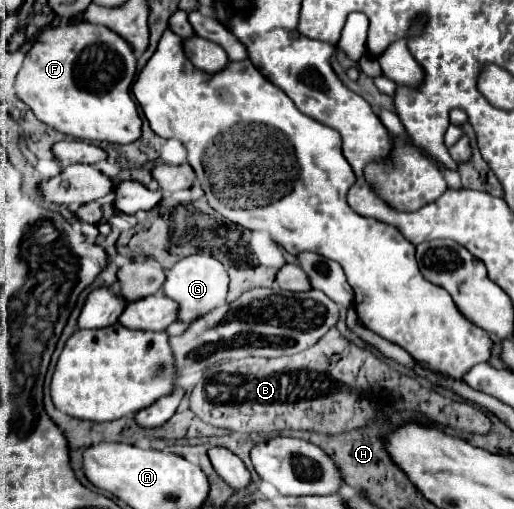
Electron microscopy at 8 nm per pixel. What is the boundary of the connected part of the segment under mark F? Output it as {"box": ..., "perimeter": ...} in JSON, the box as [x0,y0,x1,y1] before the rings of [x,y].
{"box":[17,22,141,144],"perimeter":[[[71,22],[41,32],[17,76],[17,96],[47,126],[77,140],[129,144],[141,136],[141,118],[131,96],[137,58],[129,44],[105,26]]]}

